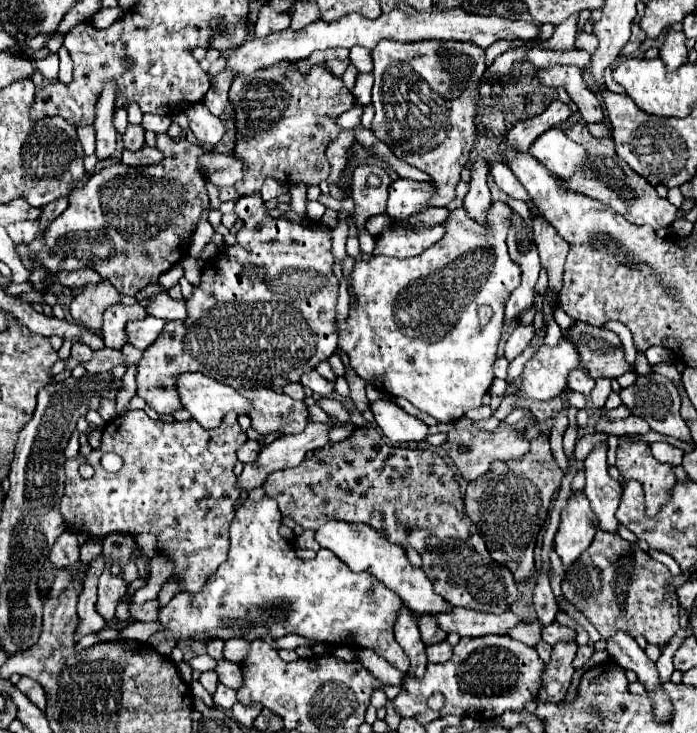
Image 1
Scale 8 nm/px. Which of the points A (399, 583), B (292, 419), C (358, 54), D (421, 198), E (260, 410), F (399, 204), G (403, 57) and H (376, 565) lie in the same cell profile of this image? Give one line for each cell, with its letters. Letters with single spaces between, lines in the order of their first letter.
A H
B E
C
D F
G

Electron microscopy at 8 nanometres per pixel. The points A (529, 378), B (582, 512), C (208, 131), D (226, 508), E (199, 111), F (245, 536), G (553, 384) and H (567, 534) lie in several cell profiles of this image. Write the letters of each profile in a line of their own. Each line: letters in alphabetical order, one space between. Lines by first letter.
A G
B H
C E
D
F

